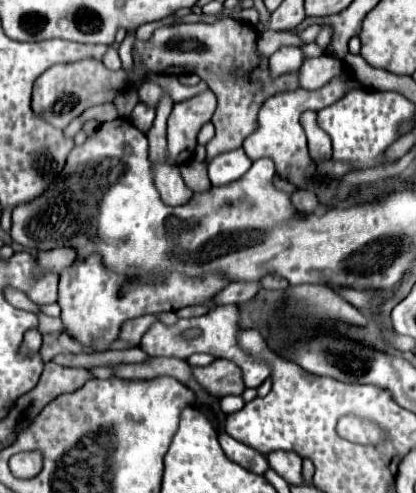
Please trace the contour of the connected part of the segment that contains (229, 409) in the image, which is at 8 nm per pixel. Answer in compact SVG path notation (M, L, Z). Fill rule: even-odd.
M228 395L220 400L220 409L225 414L235 413L245 405L242 396Z

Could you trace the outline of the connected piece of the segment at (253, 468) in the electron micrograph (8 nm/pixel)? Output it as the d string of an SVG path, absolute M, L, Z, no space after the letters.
M221 433L221 435L219 435L219 445L221 445L223 453L225 453L231 461L239 463L241 467L245 467L245 469L251 471L251 473L263 475L265 469L269 469L265 455L261 455L261 453L257 453L255 449L251 449L251 447L247 447L247 445L239 443L239 441L235 441L235 439L229 437L227 433Z

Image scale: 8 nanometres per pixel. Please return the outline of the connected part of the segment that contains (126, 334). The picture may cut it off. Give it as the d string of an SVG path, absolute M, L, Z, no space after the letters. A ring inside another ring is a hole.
M143 315L143 317L137 317L137 319L131 319L123 325L121 329L121 339L129 341L132 347L138 346L142 336L147 333L147 329L157 321L155 315Z

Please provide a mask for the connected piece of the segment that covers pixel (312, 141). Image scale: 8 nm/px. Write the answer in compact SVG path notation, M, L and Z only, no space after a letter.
M311 110L305 111L301 115L300 123L307 137L311 158L315 162L330 159L332 157L332 142L329 135L323 129L319 129L317 112Z

